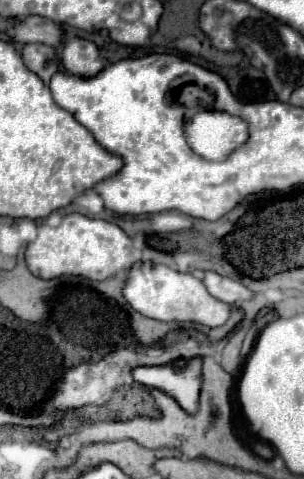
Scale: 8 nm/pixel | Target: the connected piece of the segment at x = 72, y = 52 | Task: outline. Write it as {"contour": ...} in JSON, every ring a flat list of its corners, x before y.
{"contour":[[75,36,65,42,63,66,73,76,93,78,105,68,105,62,99,56,99,50,91,40]]}

